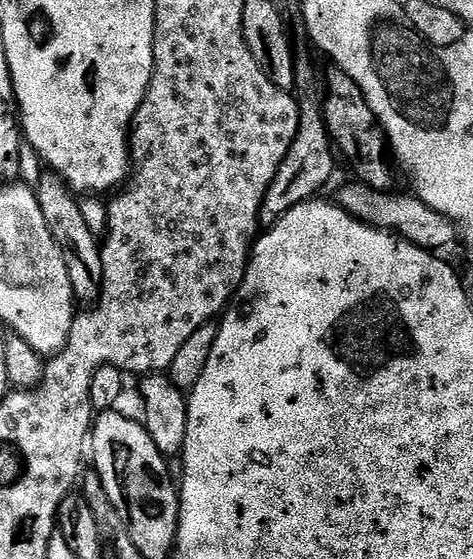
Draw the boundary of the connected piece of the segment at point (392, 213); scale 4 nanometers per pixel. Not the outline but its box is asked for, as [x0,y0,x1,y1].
[337,181,457,253]

